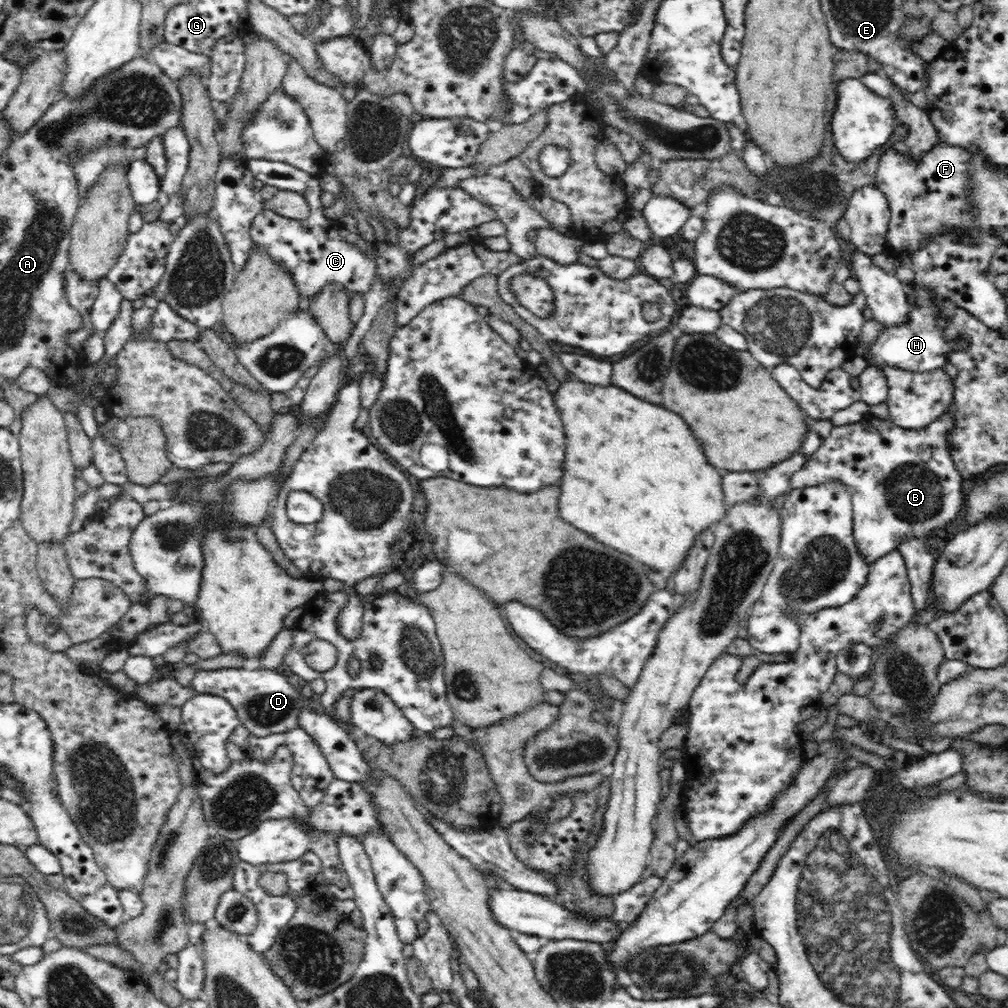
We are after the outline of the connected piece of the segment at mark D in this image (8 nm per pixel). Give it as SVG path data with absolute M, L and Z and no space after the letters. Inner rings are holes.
M219 668L218 670L202 670L195 672L191 685L200 694L211 694L224 697L236 708L241 725L254 736L270 736L289 732L298 728L300 716L308 706L315 706L315 698L307 691L296 688L290 683L288 675L274 669L258 668Z

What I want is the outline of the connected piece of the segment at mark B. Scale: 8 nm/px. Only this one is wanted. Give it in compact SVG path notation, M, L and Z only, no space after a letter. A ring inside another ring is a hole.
M949 410L919 430L902 428L896 426L891 419L880 420L876 417L862 419L854 424L834 426L820 448L809 456L804 468L791 476L789 485L792 489L811 487L827 482L828 479L844 483L852 497L856 547L860 549L860 555L864 555L864 559L872 564L898 549L904 540L928 539L932 532L946 528L964 511L963 478L948 448L948 434L953 429L954 415Z

